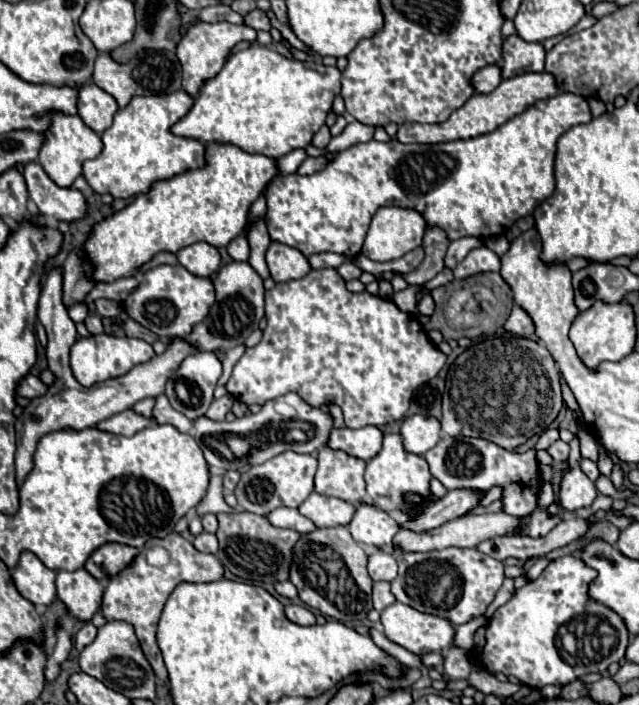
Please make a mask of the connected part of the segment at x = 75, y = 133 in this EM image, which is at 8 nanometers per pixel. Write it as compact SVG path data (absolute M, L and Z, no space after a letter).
M49 113L51 123L49 129L43 131L45 141L39 149L39 163L45 169L45 173L61 187L71 187L75 177L81 175L81 165L87 159L97 157L101 153L101 137L91 131L79 115L65 115L65 113Z

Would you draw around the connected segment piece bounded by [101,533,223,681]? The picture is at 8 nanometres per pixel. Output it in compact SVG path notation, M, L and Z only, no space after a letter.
M169 533L169 537L157 541L157 545L163 545L169 555L171 555L171 561L163 567L151 567L147 561L145 561L145 551L147 547L121 571L117 573L109 585L105 587L105 593L103 593L103 603L101 603L101 613L107 621L127 621L129 625L135 627L135 635L141 643L141 649L147 657L147 661L151 663L155 675L163 681L167 681L167 669L165 669L165 663L163 663L163 657L161 657L161 651L155 643L155 633L157 633L157 621L161 617L161 611L163 611L163 605L167 601L167 597L171 595L171 591L183 583L183 581L189 581L189 583L211 583L211 581L219 581L223 577L223 565L219 563L217 557L211 557L209 553L201 553L193 547L191 541L187 541L185 537L181 537L179 533Z

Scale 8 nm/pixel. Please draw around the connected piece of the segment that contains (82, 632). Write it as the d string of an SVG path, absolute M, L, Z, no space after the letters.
M87 621L75 635L75 647L81 651L85 645L89 645L95 639L95 635L97 635L97 627L91 621Z

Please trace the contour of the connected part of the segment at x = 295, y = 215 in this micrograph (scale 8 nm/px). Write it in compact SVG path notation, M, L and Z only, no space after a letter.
M559 93L555 97L537 101L521 115L509 119L505 125L497 127L491 133L449 143L401 143L391 139L379 143L375 139L367 143L353 145L335 155L323 171L317 171L309 177L291 173L277 175L269 181L265 189L267 199L267 227L273 241L285 243L299 249L305 257L313 253L333 251L343 253L349 259L355 259L365 241L369 221L379 207L397 205L413 209L429 221L429 227L439 227L447 233L449 241L457 237L500 236L521 217L531 215L533 209L543 203L555 191L555 145L557 139L569 131L573 125L587 123L591 119L589 105L583 97L573 93Z

